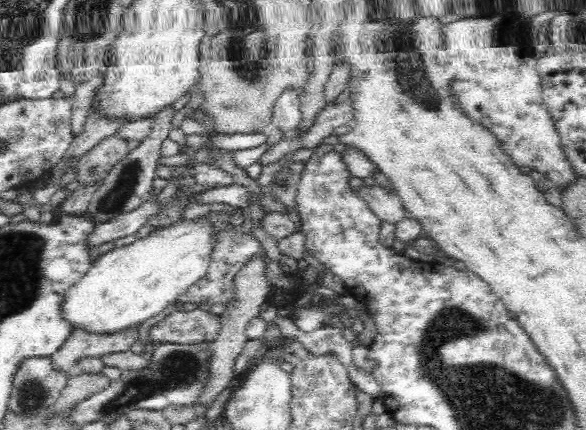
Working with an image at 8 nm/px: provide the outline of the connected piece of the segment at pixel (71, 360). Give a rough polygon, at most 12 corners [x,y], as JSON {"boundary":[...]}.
{"boundary":[[138,328],[112,335],[73,332],[50,356],[67,379],[86,359],[130,349]]}

